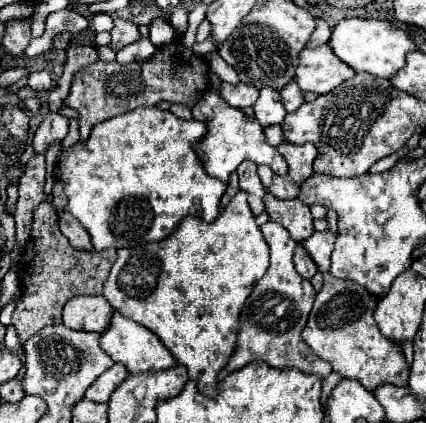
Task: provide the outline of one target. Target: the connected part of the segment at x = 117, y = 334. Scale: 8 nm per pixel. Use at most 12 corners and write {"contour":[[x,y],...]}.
{"contour":[[113,311],[101,349],[129,373],[177,361],[149,329]]}

